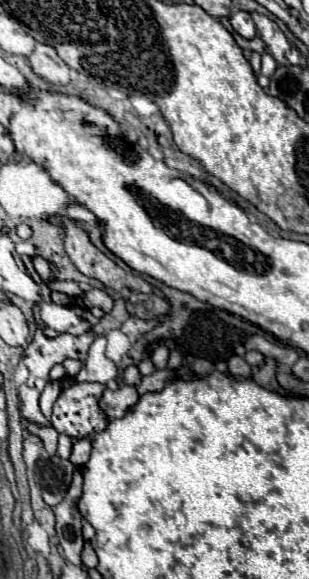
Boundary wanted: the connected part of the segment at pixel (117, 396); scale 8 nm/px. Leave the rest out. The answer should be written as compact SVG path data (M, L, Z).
M121 386L119 390L111 392L105 390L103 398L99 400L99 406L107 412L109 418L123 418L129 408L133 408L139 400L135 386Z

